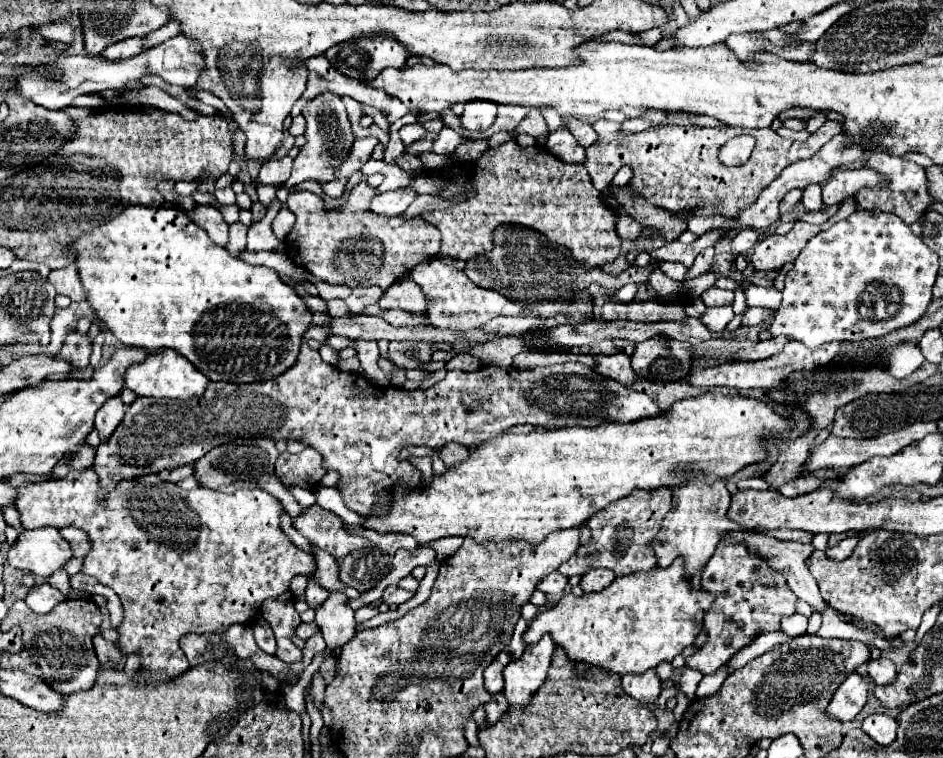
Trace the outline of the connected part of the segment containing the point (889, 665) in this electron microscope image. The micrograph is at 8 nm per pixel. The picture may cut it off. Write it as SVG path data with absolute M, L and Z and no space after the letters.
M881 657L881 659L871 659L867 663L867 675L877 683L877 685L887 685L895 679L897 675L897 669L895 669L895 663L887 657Z

